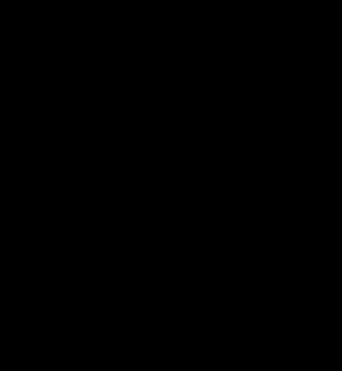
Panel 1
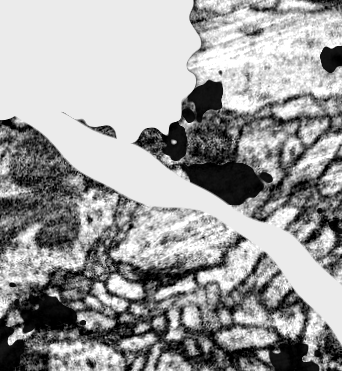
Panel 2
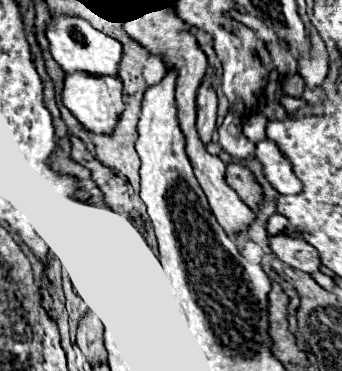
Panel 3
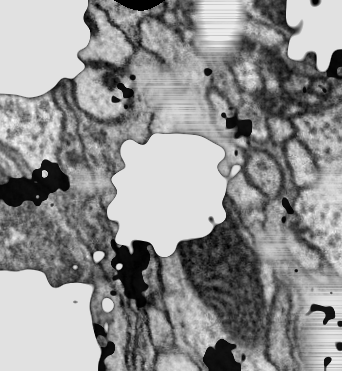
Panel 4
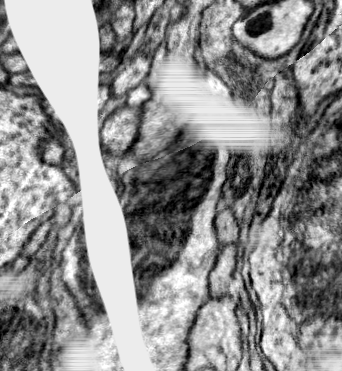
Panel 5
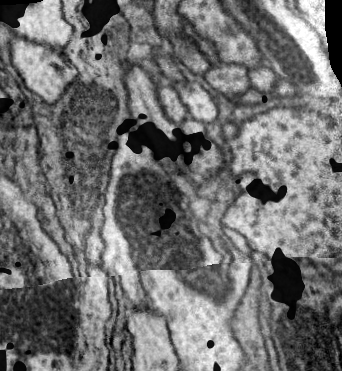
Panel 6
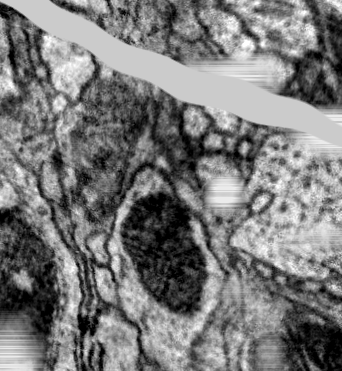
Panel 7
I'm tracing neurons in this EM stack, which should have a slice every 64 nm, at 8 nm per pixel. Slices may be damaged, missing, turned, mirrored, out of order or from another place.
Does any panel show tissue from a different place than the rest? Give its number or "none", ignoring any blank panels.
2

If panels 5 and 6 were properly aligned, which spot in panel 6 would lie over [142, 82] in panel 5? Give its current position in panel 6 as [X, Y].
[192, 118]

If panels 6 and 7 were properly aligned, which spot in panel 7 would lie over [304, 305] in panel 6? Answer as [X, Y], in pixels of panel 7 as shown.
[280, 329]

